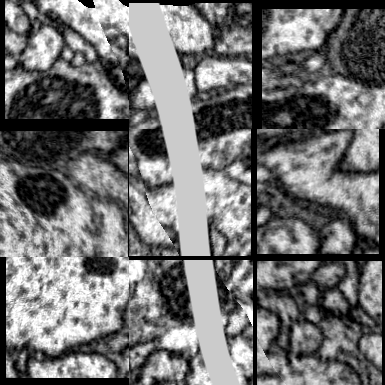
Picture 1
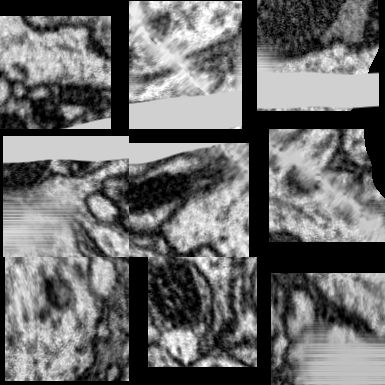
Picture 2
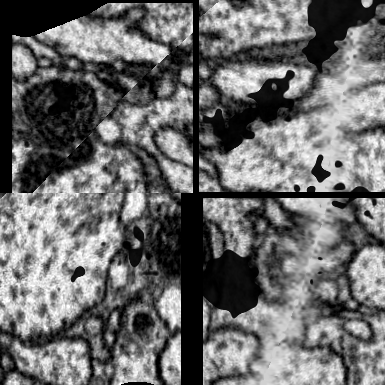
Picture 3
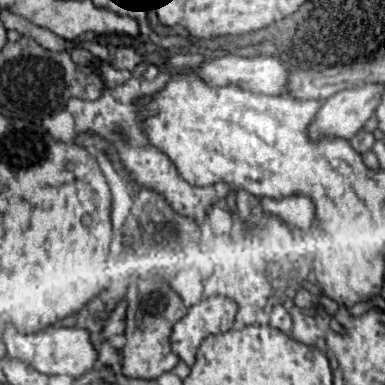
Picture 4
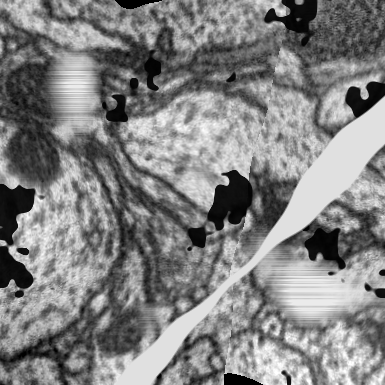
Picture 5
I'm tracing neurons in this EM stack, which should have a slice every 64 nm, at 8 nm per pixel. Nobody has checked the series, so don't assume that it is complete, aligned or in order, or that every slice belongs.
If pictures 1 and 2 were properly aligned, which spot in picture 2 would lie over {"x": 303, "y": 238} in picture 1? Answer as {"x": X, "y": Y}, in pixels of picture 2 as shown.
{"x": 279, "y": 321}

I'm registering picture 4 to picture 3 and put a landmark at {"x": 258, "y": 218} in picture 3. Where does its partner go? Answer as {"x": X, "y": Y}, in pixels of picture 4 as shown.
{"x": 227, "y": 208}

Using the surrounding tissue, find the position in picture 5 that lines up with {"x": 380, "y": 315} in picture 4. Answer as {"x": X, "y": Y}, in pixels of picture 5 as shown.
{"x": 368, "y": 326}

